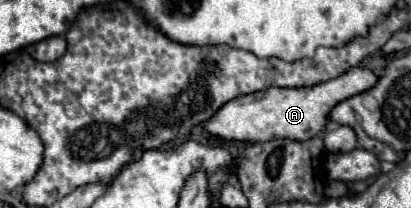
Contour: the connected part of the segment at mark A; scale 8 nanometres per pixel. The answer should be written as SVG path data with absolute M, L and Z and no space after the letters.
M355 67L355 69L349 69L347 73L331 79L331 81L325 81L323 85L315 85L311 89L265 89L265 91L257 91L257 93L249 93L249 95L241 95L241 97L235 97L231 101L227 101L225 105L221 105L215 115L203 123L205 131L215 135L215 137L221 137L225 141L249 141L249 143L255 143L255 141L271 141L271 137L275 139L293 139L293 141L307 141L311 137L315 137L319 131L325 129L325 125L329 123L329 113L331 109L345 101L347 97L353 97L357 93L363 93L363 89L371 89L371 85L375 85L377 77L369 71L369 69L361 69L361 67Z

